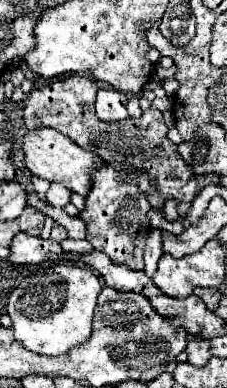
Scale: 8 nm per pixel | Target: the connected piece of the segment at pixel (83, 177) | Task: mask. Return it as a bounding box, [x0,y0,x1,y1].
[24,129,102,197]

